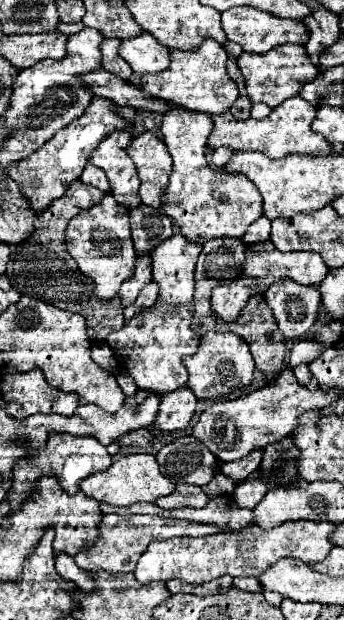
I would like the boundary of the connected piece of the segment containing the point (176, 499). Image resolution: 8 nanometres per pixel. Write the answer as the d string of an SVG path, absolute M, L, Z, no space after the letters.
M178 482L176 490L168 496L158 498L154 504L162 506L162 508L180 508L180 506L192 506L192 508L202 508L208 504L208 496L202 492L202 488L186 484L186 482Z

